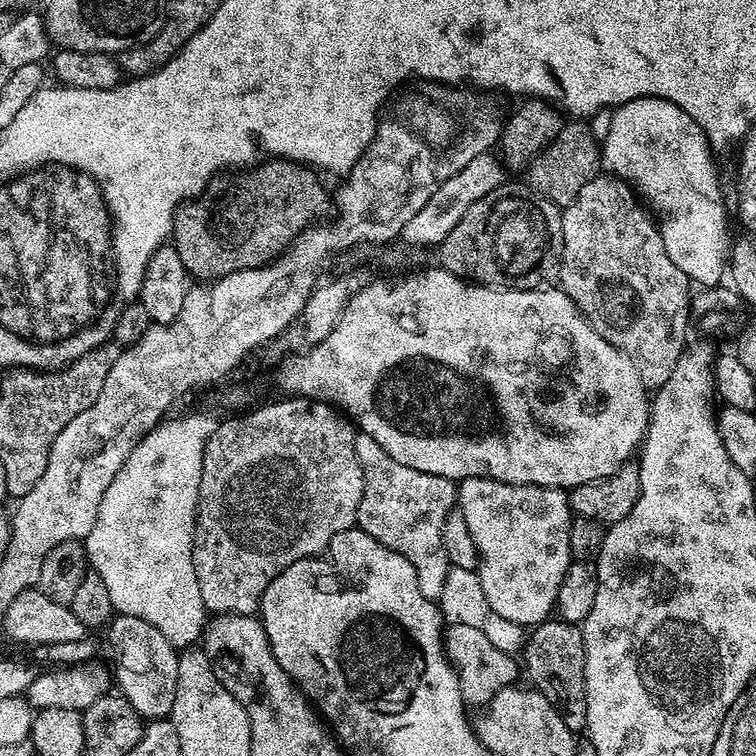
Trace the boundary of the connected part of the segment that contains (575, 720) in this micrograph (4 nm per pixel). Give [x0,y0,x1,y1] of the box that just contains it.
[522,618,588,734]

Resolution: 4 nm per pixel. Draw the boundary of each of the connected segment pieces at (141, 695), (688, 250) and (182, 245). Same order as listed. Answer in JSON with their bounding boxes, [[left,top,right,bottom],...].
[[107,615,178,721],[602,96,730,289],[172,158,334,282]]

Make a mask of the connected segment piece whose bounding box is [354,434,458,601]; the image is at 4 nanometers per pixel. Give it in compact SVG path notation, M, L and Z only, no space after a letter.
M363 434L357 435L354 450L358 454L358 462L362 466L364 475L364 489L360 505L356 511L356 524L370 538L382 542L390 550L402 554L410 566L418 574L418 590L426 594L426 598L439 601L445 589L446 576L449 570L446 546L442 542L442 526L446 526L446 518L454 511L458 504L458 484L455 480L447 480L434 474L422 474L422 470L410 470L410 466L402 466L402 462L394 462L374 438Z

